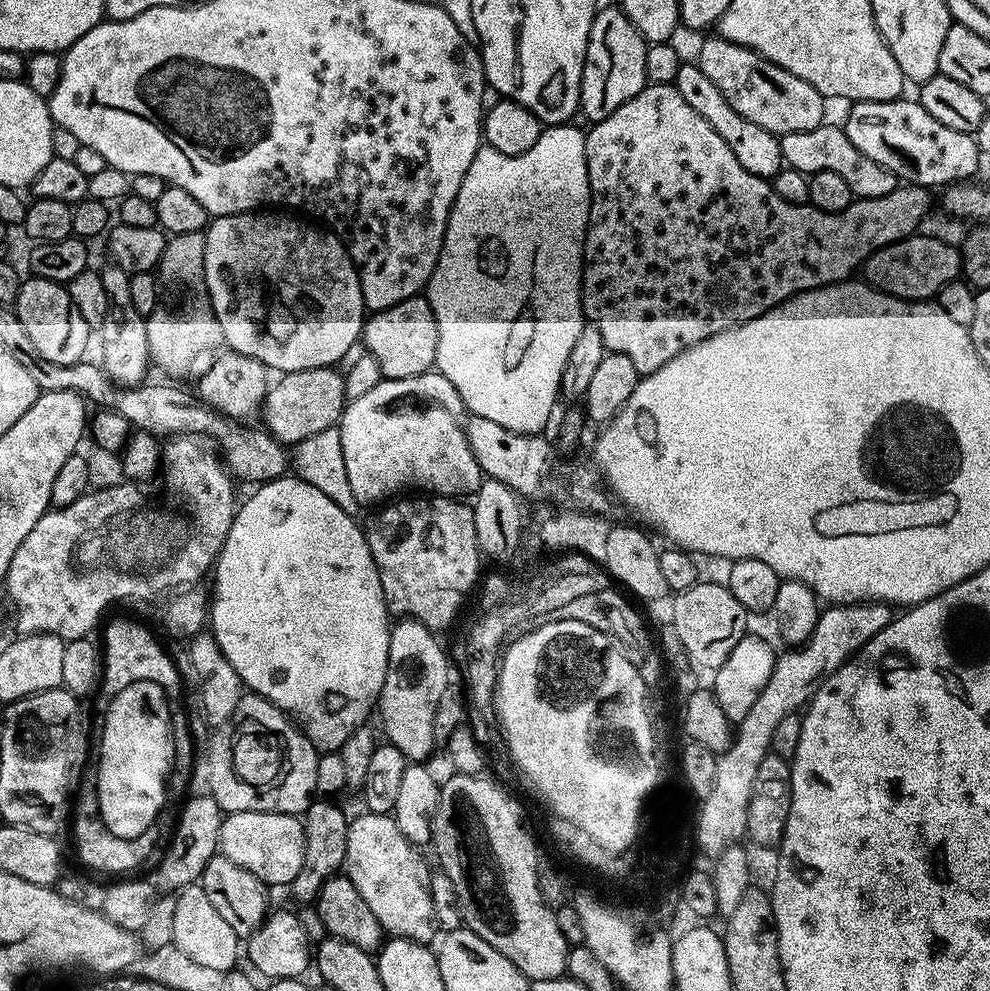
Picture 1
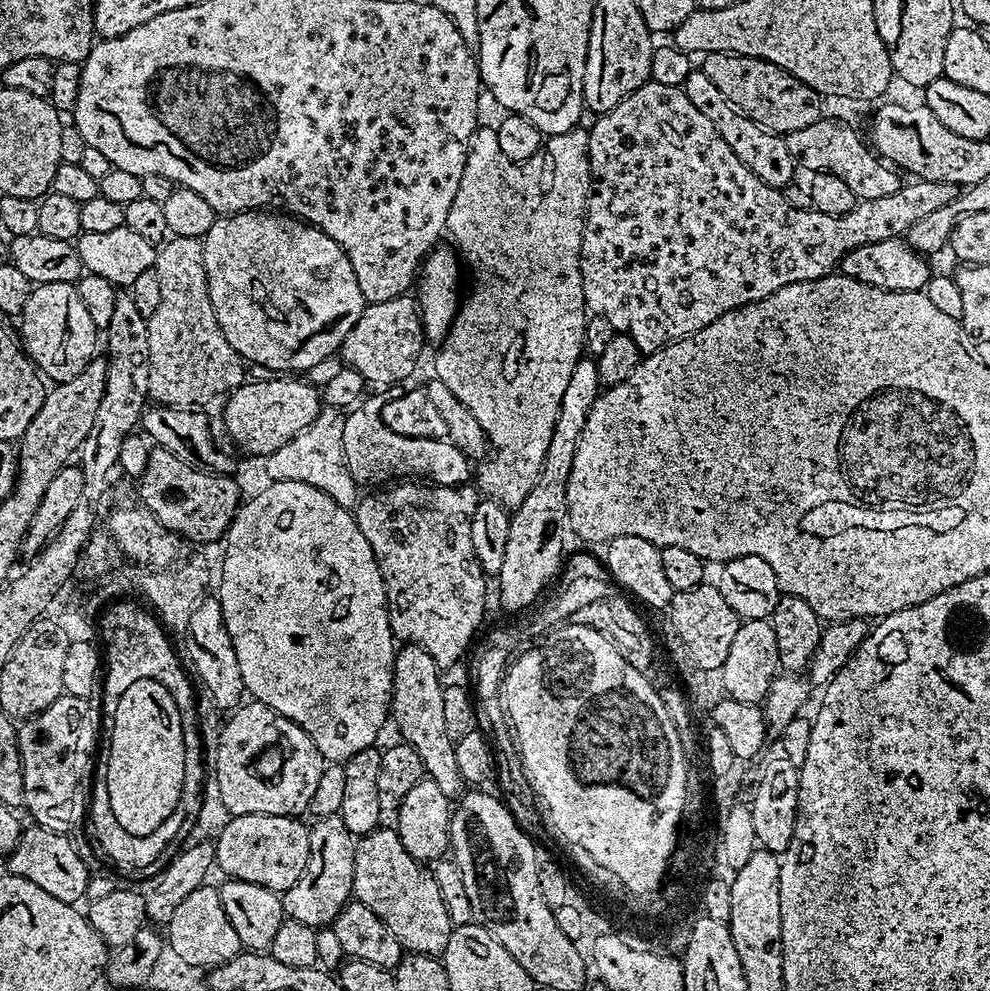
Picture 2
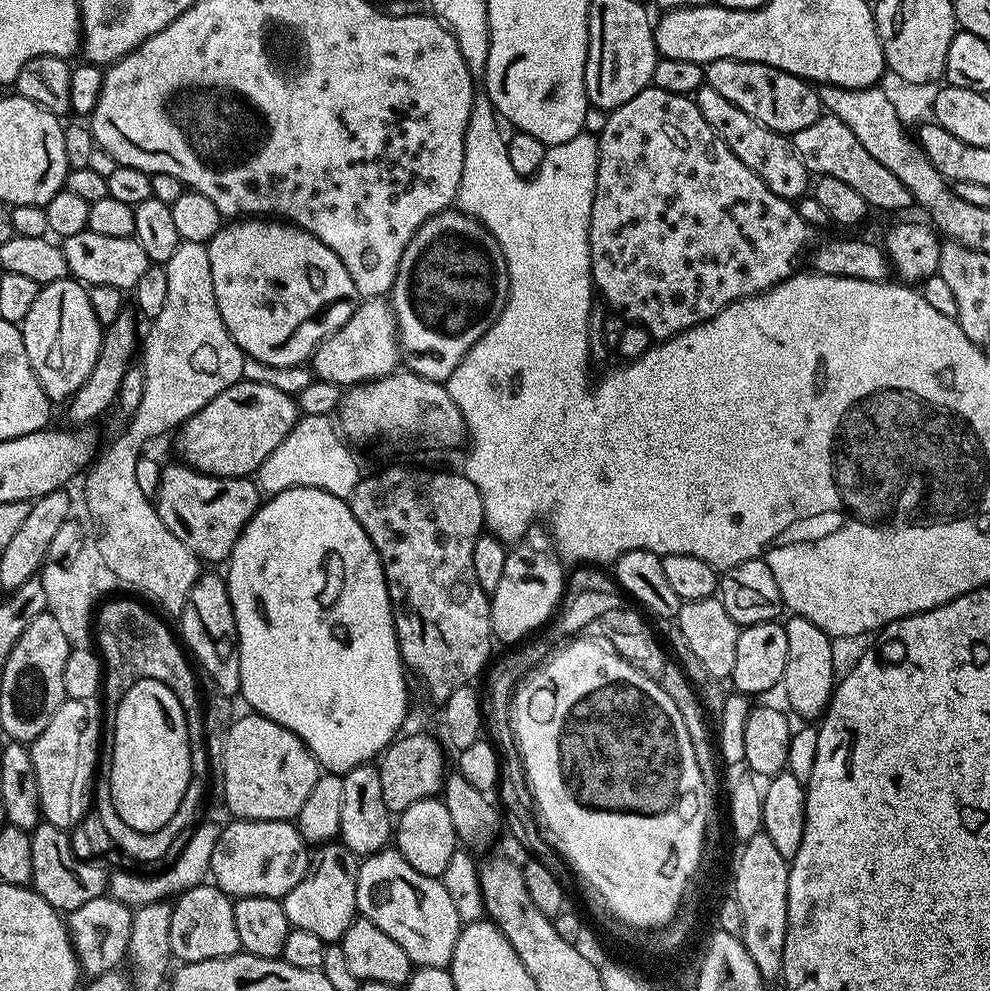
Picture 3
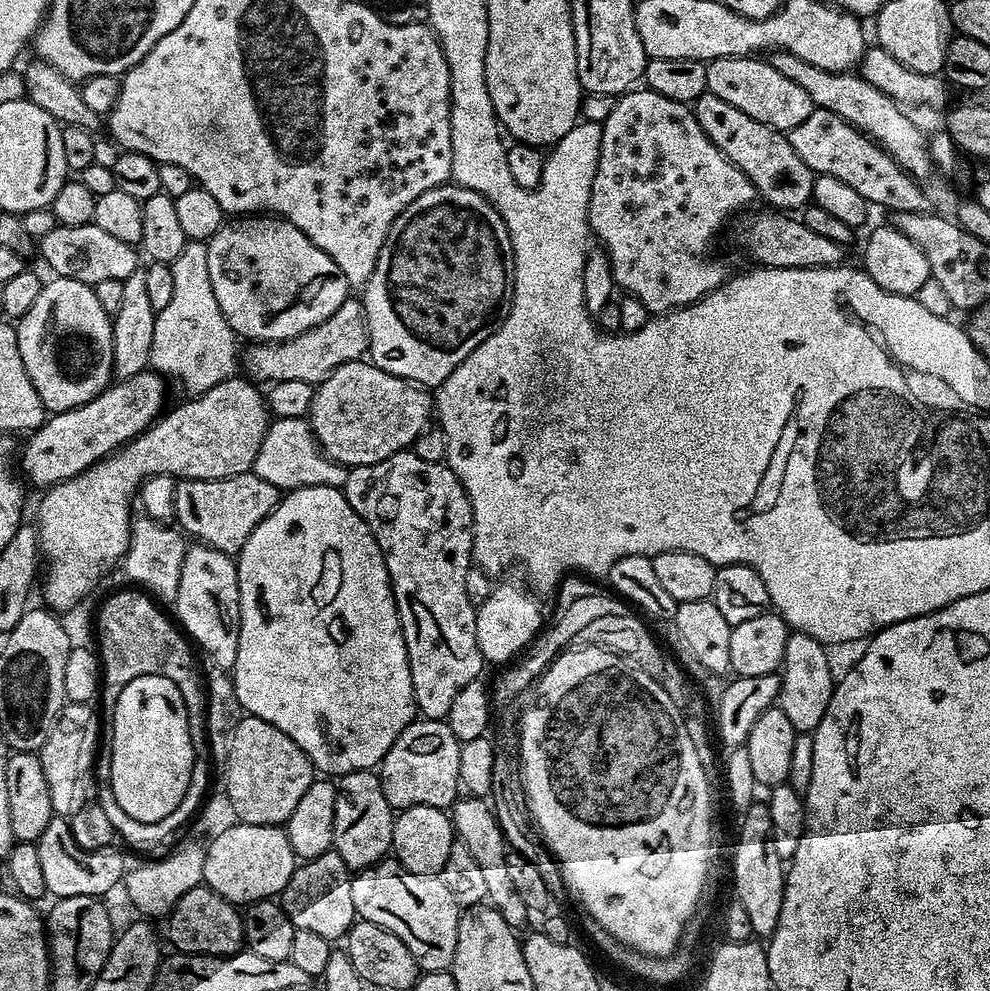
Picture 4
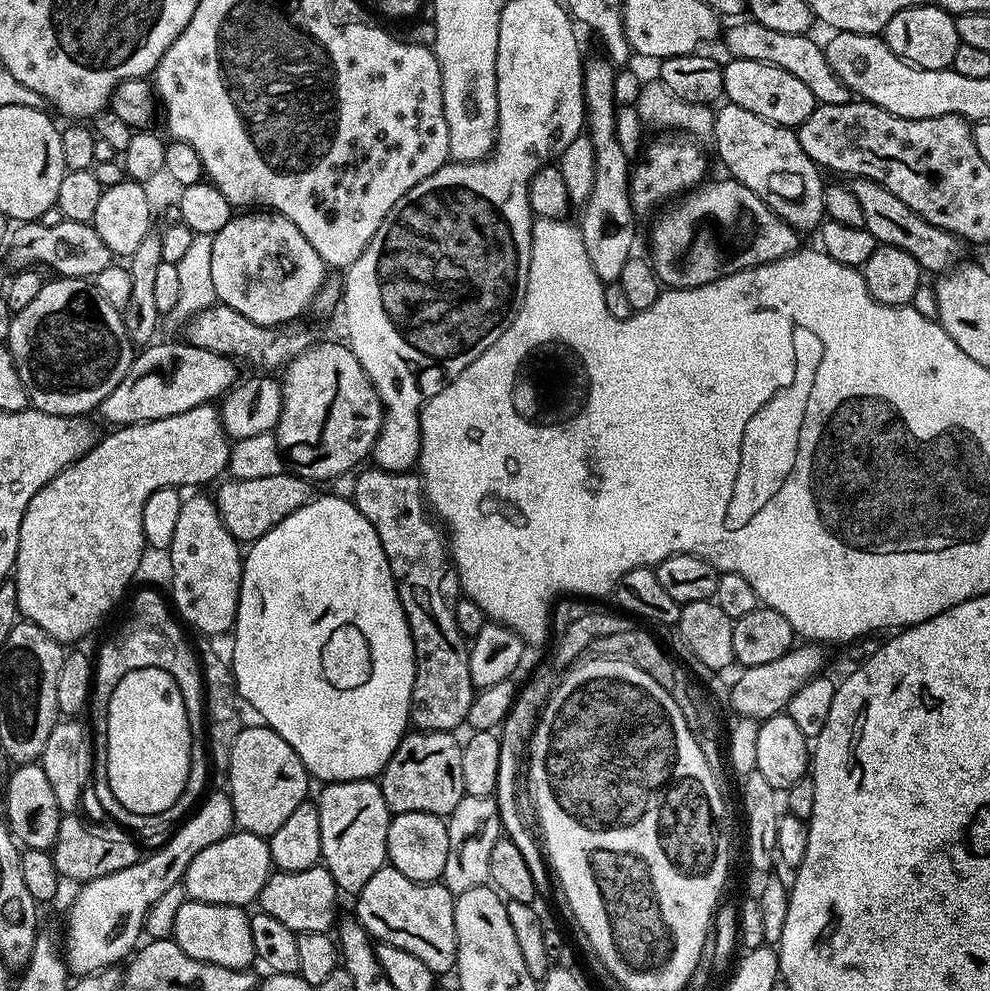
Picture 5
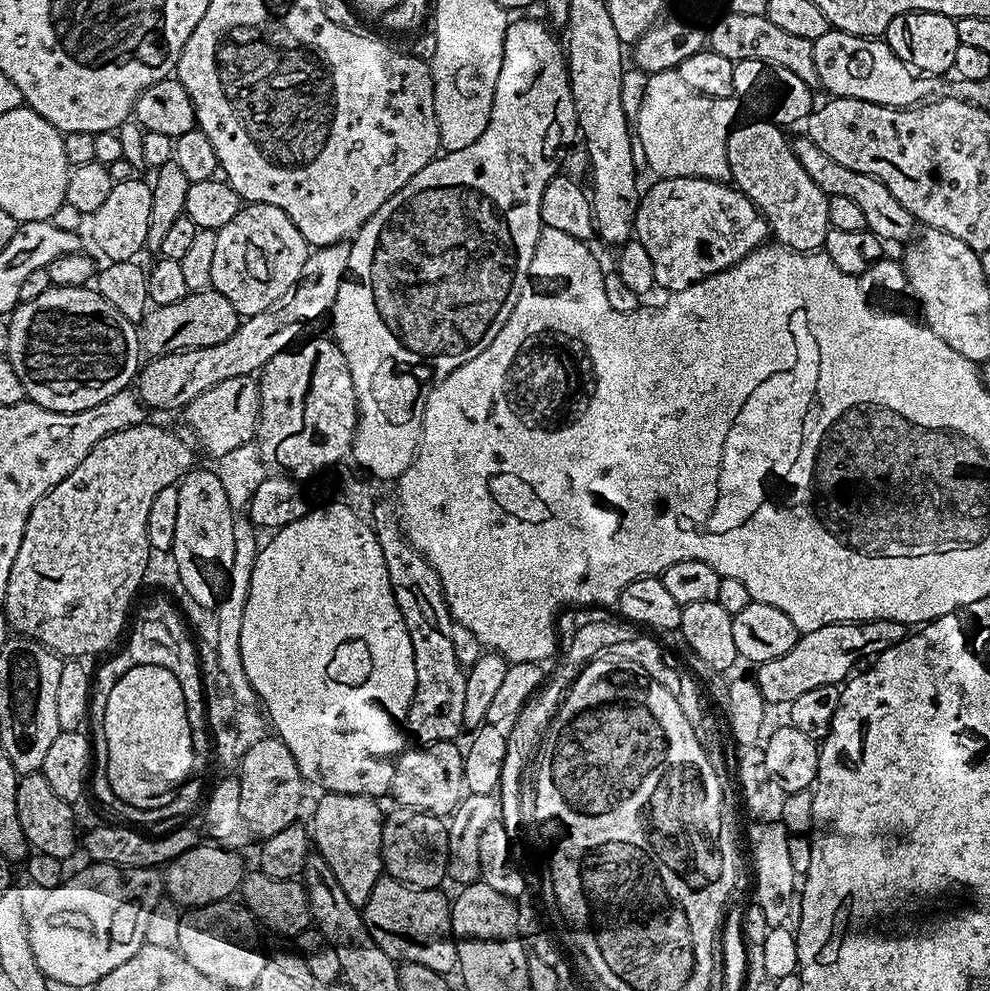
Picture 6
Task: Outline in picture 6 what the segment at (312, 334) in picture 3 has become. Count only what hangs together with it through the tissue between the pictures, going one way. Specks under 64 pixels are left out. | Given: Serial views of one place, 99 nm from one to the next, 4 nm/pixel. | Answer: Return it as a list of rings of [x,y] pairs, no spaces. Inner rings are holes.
[[[245,203],[240,212],[234,214],[234,218],[216,233],[214,263],[210,266],[211,287],[223,294],[238,310],[244,310],[247,304],[252,310],[267,308],[270,302],[296,287],[309,251],[310,245],[302,238],[298,226],[294,226],[294,222],[282,210],[278,210],[278,206]]]

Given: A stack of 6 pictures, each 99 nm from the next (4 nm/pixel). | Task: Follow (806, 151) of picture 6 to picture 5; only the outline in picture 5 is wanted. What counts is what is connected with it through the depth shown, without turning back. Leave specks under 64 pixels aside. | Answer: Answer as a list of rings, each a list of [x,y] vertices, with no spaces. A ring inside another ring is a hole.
[[[858,176],[851,181],[850,187],[854,198],[858,198],[859,204],[862,205],[863,227],[870,230],[870,234],[874,234],[877,245],[889,244],[906,250],[918,261],[925,273],[943,274],[961,259],[962,244],[957,237],[951,232],[926,222],[926,218],[914,214],[914,210],[910,210],[910,206],[906,206],[902,198],[894,198],[894,194],[886,190],[886,186],[867,180],[865,176]]]

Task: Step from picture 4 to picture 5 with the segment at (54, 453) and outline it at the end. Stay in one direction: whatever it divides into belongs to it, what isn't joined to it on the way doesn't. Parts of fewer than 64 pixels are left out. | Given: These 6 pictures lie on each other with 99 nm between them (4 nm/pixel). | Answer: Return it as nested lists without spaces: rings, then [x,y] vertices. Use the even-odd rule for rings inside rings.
[[[157,342],[143,347],[132,360],[126,378],[106,396],[98,414],[113,427],[144,424],[219,401],[237,383],[237,361],[187,342]]]

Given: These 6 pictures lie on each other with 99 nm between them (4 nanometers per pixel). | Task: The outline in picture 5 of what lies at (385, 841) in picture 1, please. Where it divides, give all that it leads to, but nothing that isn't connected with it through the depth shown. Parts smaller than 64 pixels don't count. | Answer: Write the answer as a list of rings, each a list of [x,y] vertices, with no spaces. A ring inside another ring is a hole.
[[[380,868],[355,897],[355,919],[359,920],[373,941],[389,944],[422,958],[434,974],[451,973],[456,966],[456,927],[454,892],[447,883],[419,884],[397,868]]]

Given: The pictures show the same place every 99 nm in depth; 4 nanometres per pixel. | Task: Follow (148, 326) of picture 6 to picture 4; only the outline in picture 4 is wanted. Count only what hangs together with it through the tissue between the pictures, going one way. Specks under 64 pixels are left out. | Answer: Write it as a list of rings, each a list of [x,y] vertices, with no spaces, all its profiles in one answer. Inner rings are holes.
[[[359,299],[348,300],[343,304],[344,301],[313,328],[294,338],[279,342],[249,343],[248,349],[242,352],[242,368],[256,382],[306,382],[315,386],[338,366],[361,359],[368,352],[368,325],[364,318],[364,305]]]

